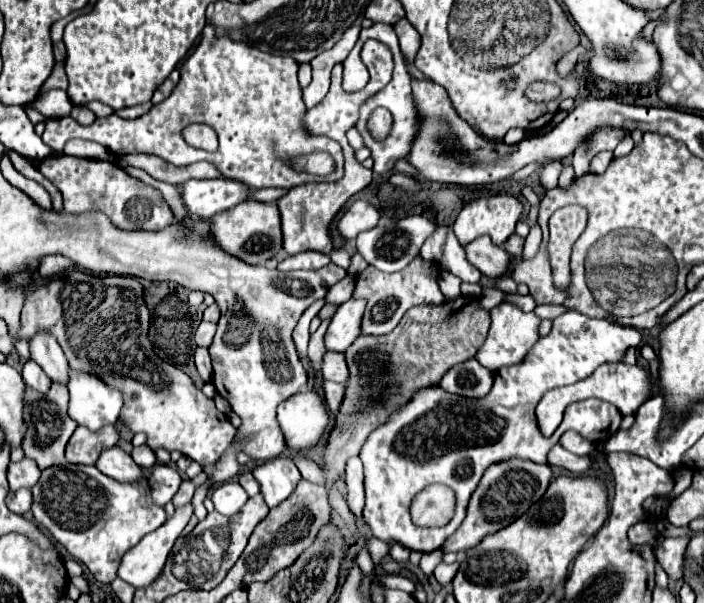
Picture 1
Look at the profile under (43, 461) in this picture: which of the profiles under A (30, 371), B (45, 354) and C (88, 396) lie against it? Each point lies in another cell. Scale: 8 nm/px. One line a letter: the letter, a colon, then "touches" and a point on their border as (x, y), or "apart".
A: touches (37, 391)
B: touches (60, 384)
C: touches (68, 406)

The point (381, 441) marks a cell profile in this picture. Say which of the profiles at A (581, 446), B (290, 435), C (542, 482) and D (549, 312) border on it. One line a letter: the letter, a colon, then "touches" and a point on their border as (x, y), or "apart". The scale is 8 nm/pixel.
A: touches (579, 434)
B: apart
C: touches (479, 483)
D: touches (561, 314)

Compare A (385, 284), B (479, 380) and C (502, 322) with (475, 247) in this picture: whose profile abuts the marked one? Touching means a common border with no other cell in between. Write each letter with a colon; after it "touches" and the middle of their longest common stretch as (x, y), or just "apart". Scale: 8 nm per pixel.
A: apart
B: apart
C: apart

